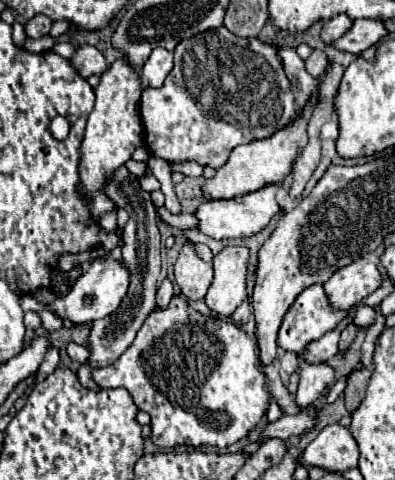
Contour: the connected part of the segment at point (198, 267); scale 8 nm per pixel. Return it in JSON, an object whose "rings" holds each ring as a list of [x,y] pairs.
{"rings":[[[185,240],[175,262],[175,282],[189,300],[201,300],[213,282],[213,266],[197,256],[191,240]]]}

